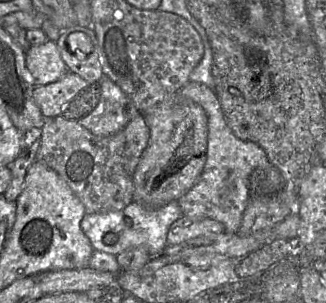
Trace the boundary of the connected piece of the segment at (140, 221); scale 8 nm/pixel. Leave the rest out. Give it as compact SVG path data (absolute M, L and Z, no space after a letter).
M132 201L122 210L110 211L106 213L85 213L81 220L81 228L89 238L94 249L118 255L126 249L132 247L144 247L147 249L151 258L164 255L164 249L168 247L167 234L171 225L183 217L183 212L178 201L172 201L161 207L148 207L143 204Z

